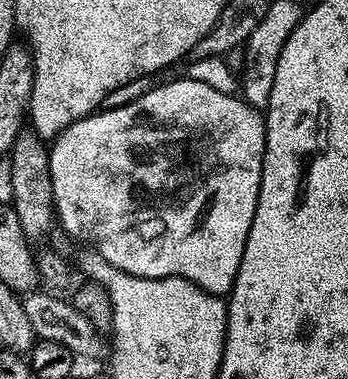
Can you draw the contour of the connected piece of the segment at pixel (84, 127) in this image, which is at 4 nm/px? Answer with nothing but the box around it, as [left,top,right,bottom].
[49,76,265,298]

